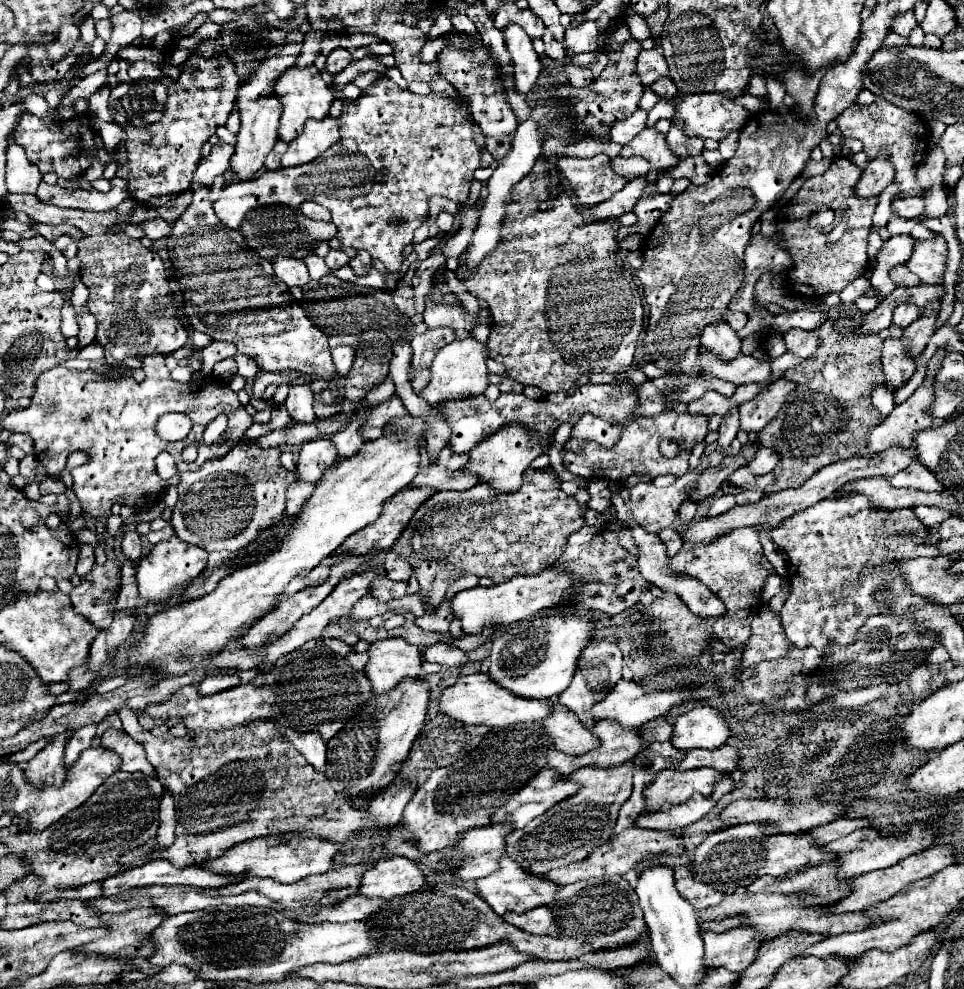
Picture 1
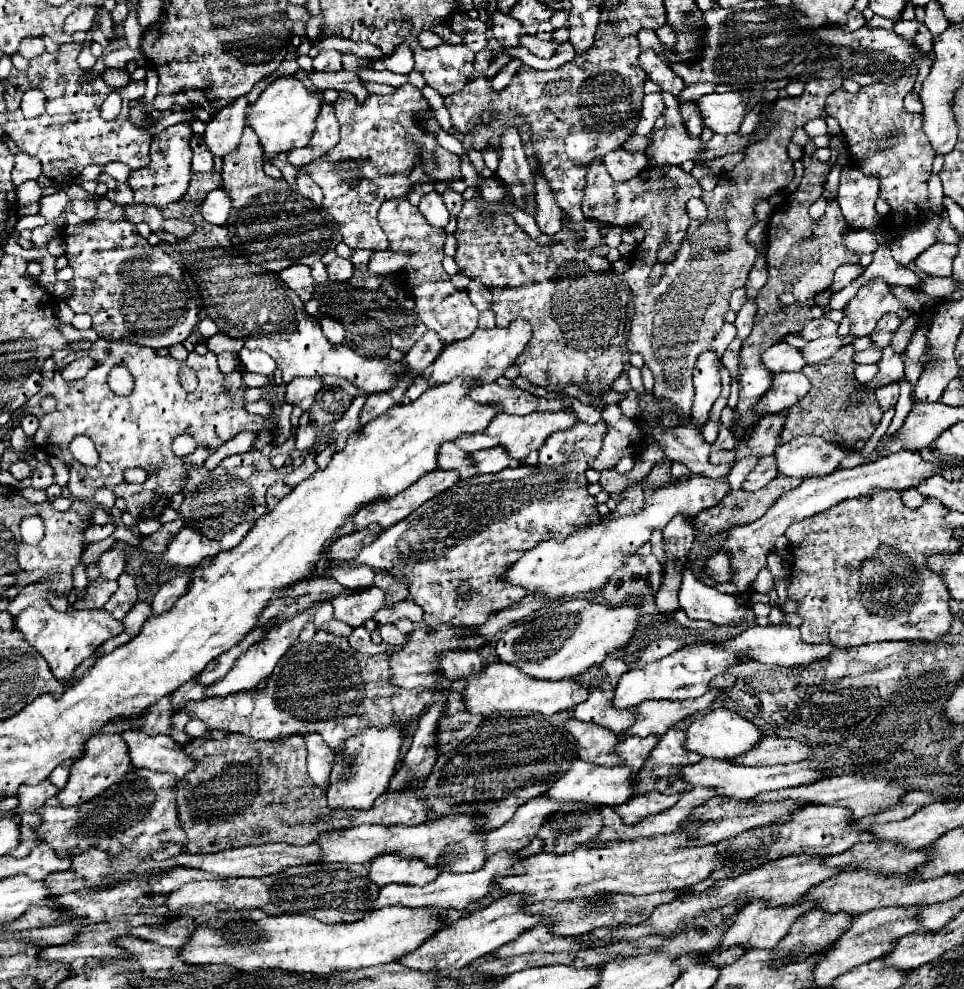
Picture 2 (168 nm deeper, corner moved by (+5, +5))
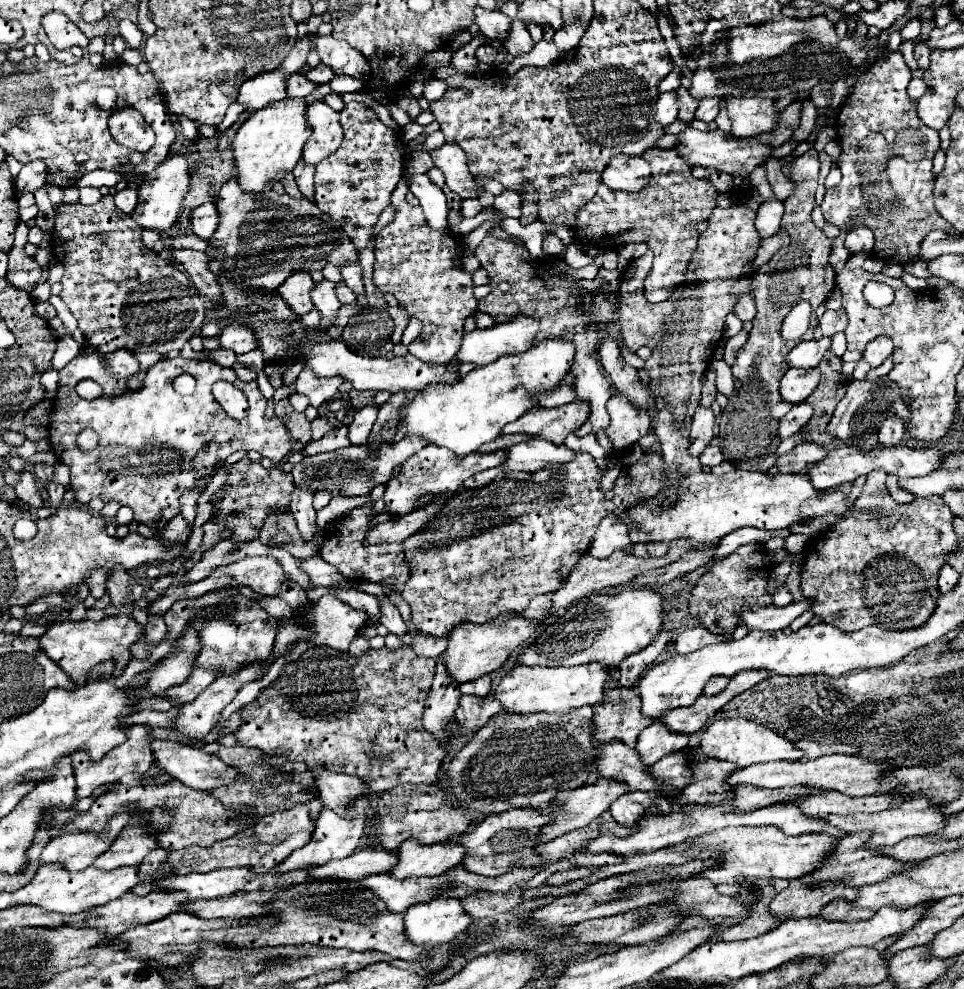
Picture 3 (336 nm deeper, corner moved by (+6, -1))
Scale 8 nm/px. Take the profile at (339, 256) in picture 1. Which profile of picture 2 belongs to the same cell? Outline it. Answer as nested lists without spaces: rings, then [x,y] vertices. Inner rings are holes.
[[[335,258],[331,264],[327,264],[327,274],[331,280],[349,280],[353,274],[353,264],[347,258]]]

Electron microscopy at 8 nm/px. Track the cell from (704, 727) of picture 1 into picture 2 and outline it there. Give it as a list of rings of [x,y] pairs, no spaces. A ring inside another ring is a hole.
[[[719,708],[719,710],[711,710],[701,714],[701,718],[695,718],[693,722],[689,722],[687,730],[687,750],[697,752],[705,758],[723,758],[723,760],[731,760],[743,752],[747,752],[753,744],[757,744],[761,740],[761,730],[751,724],[749,720],[741,718],[739,714],[727,710],[727,708]]]

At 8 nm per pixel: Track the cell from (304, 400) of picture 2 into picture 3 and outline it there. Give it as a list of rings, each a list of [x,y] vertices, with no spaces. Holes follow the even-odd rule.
[[[304,368],[296,380],[296,390],[300,394],[308,396],[312,406],[320,406],[322,402],[330,400],[338,392],[340,384],[342,384],[342,378],[338,378],[338,376],[318,378],[318,376],[314,376],[314,372],[310,372],[310,368]]]

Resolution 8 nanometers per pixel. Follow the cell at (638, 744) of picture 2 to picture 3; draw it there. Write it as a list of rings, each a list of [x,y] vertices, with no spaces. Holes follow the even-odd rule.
[[[658,720],[648,726],[646,730],[642,730],[642,734],[638,736],[638,744],[636,750],[640,752],[640,758],[646,766],[656,764],[662,756],[668,756],[670,752],[678,752],[678,740],[676,740],[676,732],[670,732],[666,728],[666,724],[658,724]]]

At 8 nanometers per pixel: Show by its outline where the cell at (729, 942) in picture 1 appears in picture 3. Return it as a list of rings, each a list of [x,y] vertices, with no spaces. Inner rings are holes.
[[[792,880],[790,886],[772,900],[770,912],[774,916],[786,916],[786,918],[818,916],[822,906],[826,906],[834,898],[846,898],[854,902],[856,896],[858,896],[858,888],[850,888],[842,882],[818,884],[818,888],[802,888],[798,880]]]

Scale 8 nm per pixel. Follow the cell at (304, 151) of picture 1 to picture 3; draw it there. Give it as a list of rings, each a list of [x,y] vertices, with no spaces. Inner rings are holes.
[[[312,102],[308,106],[306,116],[312,128],[312,136],[306,142],[302,160],[306,164],[318,164],[326,156],[334,154],[342,142],[340,114],[324,102]]]

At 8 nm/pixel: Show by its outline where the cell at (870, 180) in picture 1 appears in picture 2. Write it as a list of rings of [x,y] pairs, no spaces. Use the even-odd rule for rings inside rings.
[[[859,168],[841,172],[839,206],[851,228],[875,228],[881,216],[875,212],[875,200],[879,198],[879,178],[863,174]]]

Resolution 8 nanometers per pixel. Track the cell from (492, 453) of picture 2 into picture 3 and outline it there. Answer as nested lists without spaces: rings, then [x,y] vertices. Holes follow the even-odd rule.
[[[528,440],[522,444],[516,444],[508,448],[508,458],[502,464],[506,470],[524,470],[524,472],[538,472],[552,464],[566,464],[570,462],[578,452],[566,448],[564,444],[556,446],[546,440]]]

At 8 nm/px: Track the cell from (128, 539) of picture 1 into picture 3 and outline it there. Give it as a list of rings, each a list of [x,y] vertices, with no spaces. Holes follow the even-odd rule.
[[[98,568],[96,572],[90,572],[86,574],[86,586],[90,588],[90,594],[94,598],[102,598],[106,594],[106,578],[108,578],[108,572],[104,568]]]

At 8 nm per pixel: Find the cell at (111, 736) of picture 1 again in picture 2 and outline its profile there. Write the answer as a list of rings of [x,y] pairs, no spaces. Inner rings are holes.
[[[125,730],[121,736],[127,742],[129,758],[135,768],[171,772],[177,778],[193,770],[193,760],[181,752],[181,746],[169,736],[147,736],[139,730]]]

